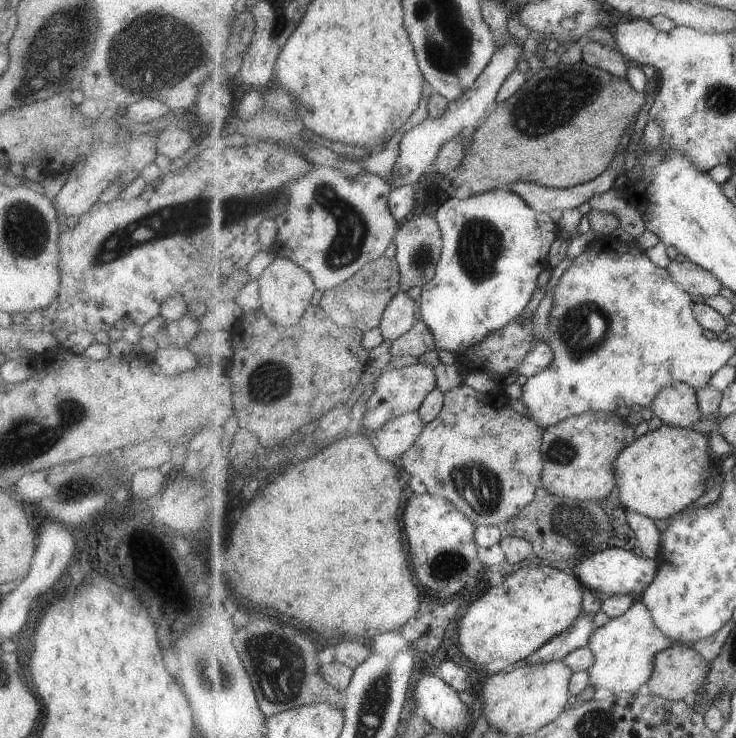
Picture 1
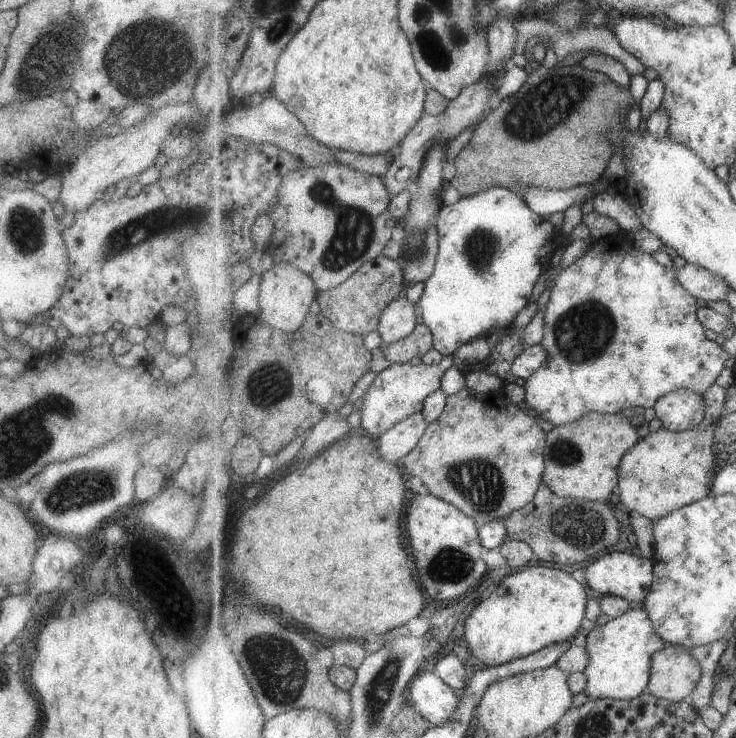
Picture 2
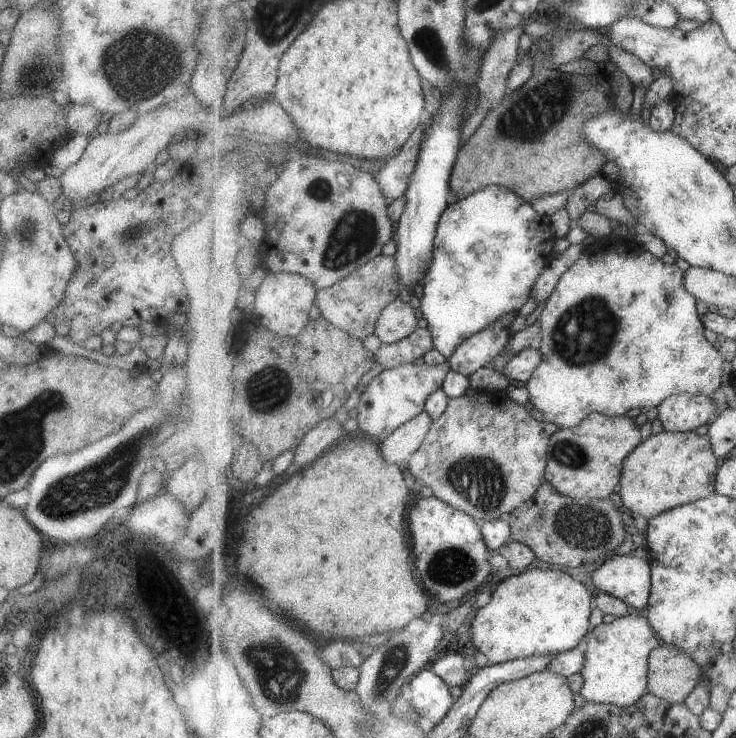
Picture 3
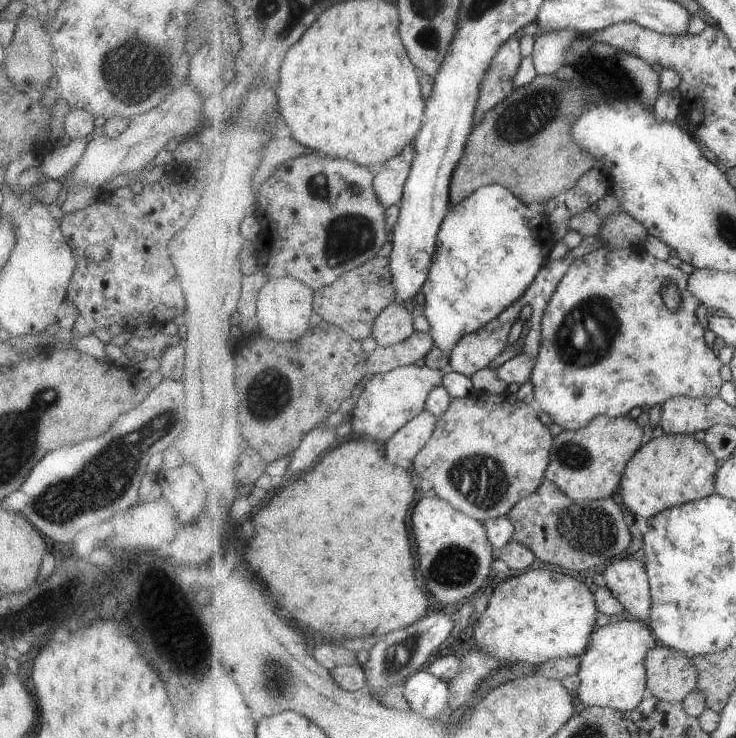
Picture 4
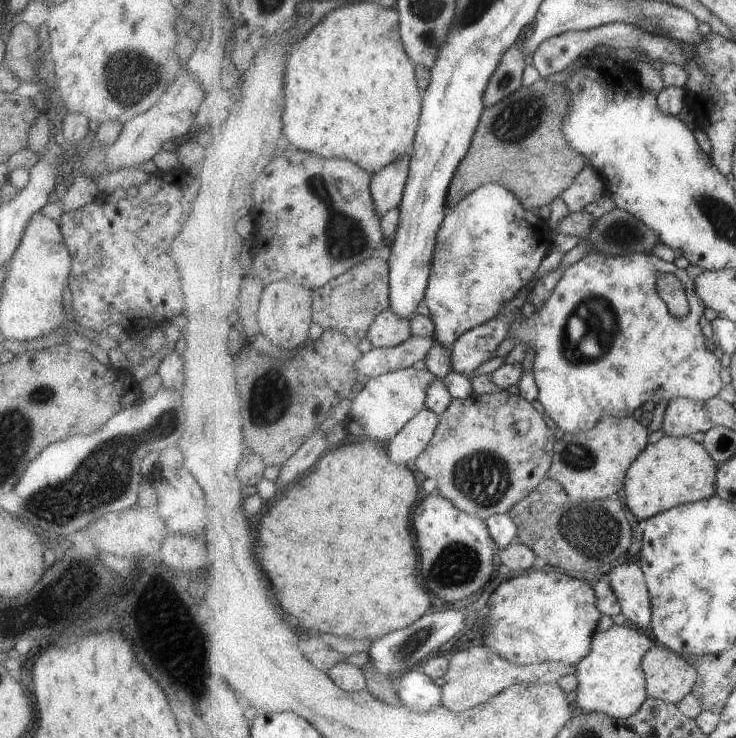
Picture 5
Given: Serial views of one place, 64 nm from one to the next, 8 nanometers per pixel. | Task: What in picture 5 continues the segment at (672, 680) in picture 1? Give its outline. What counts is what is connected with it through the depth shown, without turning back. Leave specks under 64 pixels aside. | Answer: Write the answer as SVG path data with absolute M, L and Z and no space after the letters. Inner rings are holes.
M661 644L645 654L642 666L648 696L669 704L681 702L698 681L698 670L688 659Z

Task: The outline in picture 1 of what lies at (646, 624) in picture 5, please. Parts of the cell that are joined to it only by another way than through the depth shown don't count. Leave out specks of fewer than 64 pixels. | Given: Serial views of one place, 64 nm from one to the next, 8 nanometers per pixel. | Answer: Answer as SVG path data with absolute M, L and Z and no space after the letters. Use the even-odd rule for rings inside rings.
M619 546L604 547L601 552L581 558L569 568L571 573L584 584L586 590L590 590L603 598L610 595L631 594L633 597L642 597L645 590L655 580L659 570L659 560L639 556L634 551L619 548Z

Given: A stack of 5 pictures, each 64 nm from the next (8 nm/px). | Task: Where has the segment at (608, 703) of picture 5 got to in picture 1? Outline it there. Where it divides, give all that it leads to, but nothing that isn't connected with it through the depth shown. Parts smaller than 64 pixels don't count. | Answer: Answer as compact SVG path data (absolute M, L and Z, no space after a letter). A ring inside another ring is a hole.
M637 601L625 614L608 620L591 635L588 645L595 654L595 666L588 670L590 684L615 695L634 695L652 677L658 653L673 644L674 641L655 624L644 601Z

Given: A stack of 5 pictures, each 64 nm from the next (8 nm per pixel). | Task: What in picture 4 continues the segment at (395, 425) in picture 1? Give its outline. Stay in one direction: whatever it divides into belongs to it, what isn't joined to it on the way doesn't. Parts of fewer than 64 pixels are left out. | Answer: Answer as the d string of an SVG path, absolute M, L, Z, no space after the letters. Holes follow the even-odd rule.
M425 410L405 424L395 436L383 443L388 461L404 469L413 463L415 456L429 442L437 426L437 420L431 411Z

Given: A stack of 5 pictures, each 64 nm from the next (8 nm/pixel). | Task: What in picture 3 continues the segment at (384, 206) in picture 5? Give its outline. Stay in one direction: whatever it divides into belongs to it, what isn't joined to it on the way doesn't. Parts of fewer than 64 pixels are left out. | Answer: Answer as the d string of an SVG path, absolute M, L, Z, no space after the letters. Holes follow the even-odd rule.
M426 115L419 128L405 142L400 152L388 158L385 168L382 168L376 176L383 194L387 196L390 203L401 198L407 192L419 162L423 138L427 138L425 132L431 128L431 124L433 124L433 118Z

